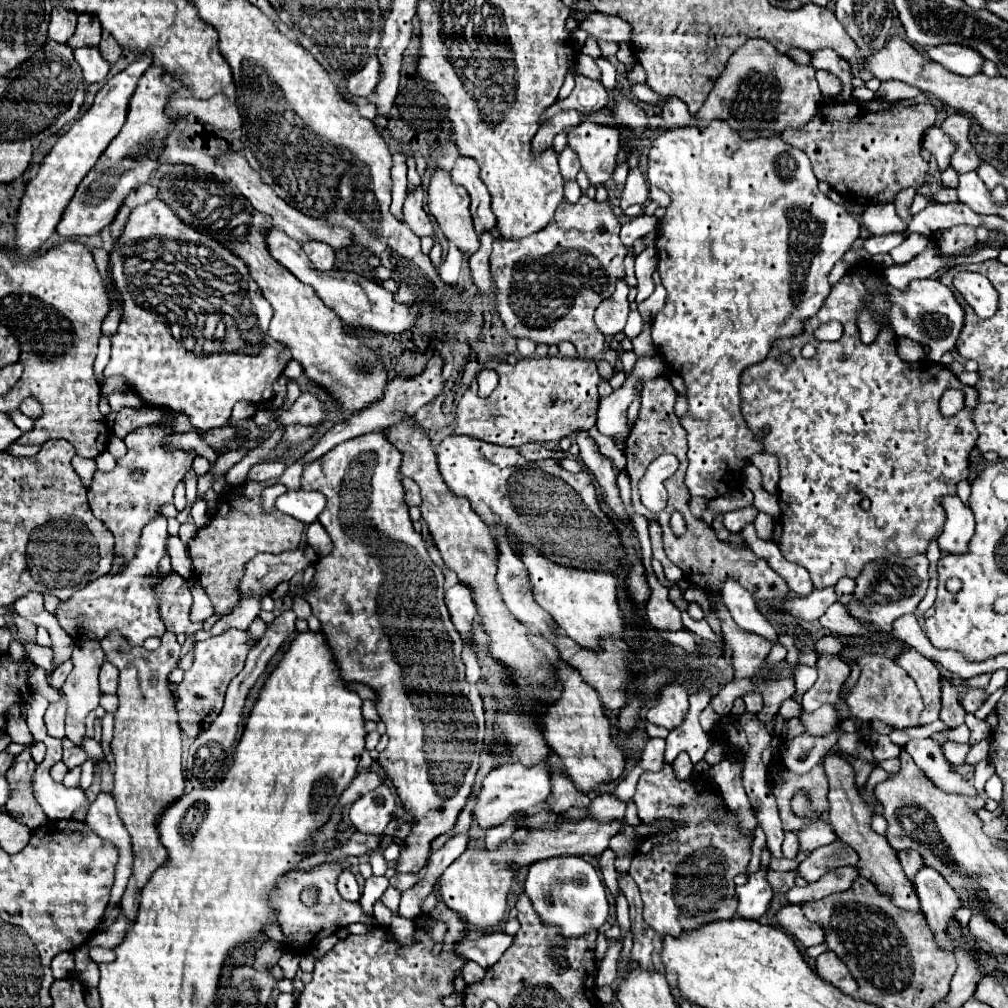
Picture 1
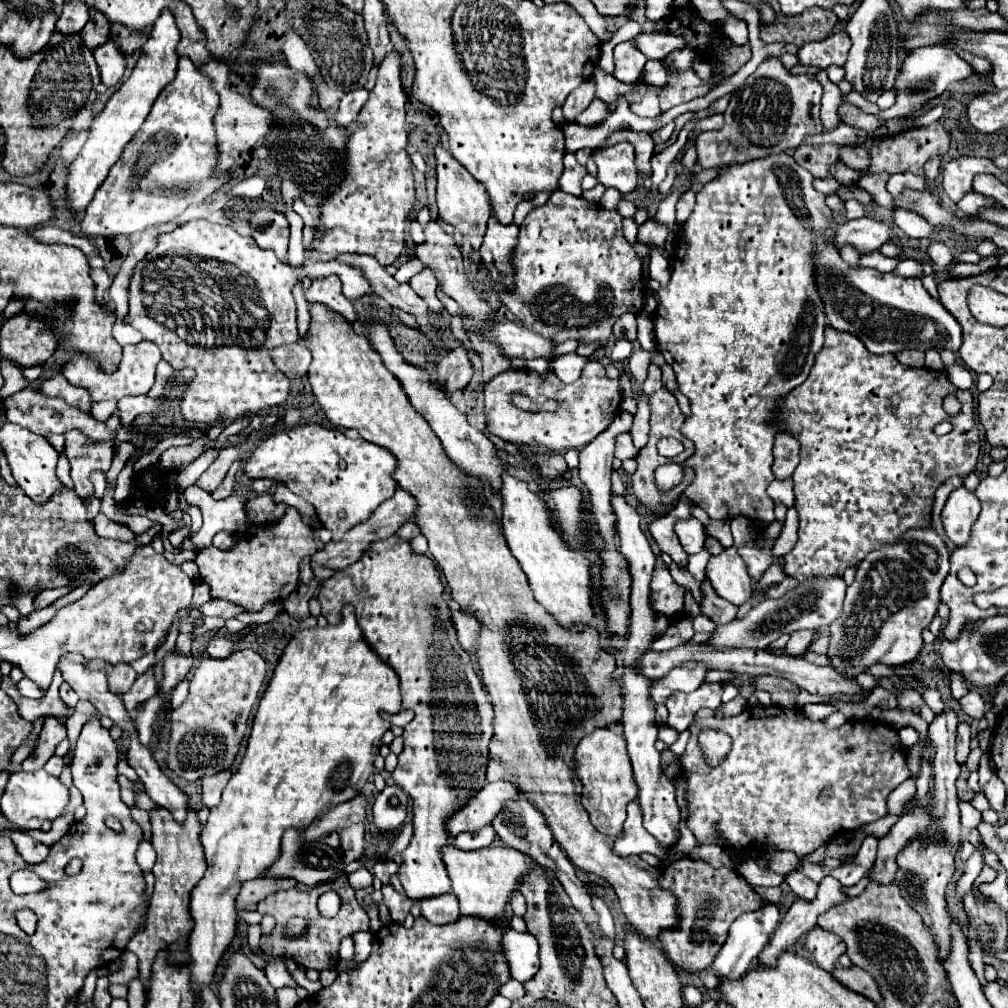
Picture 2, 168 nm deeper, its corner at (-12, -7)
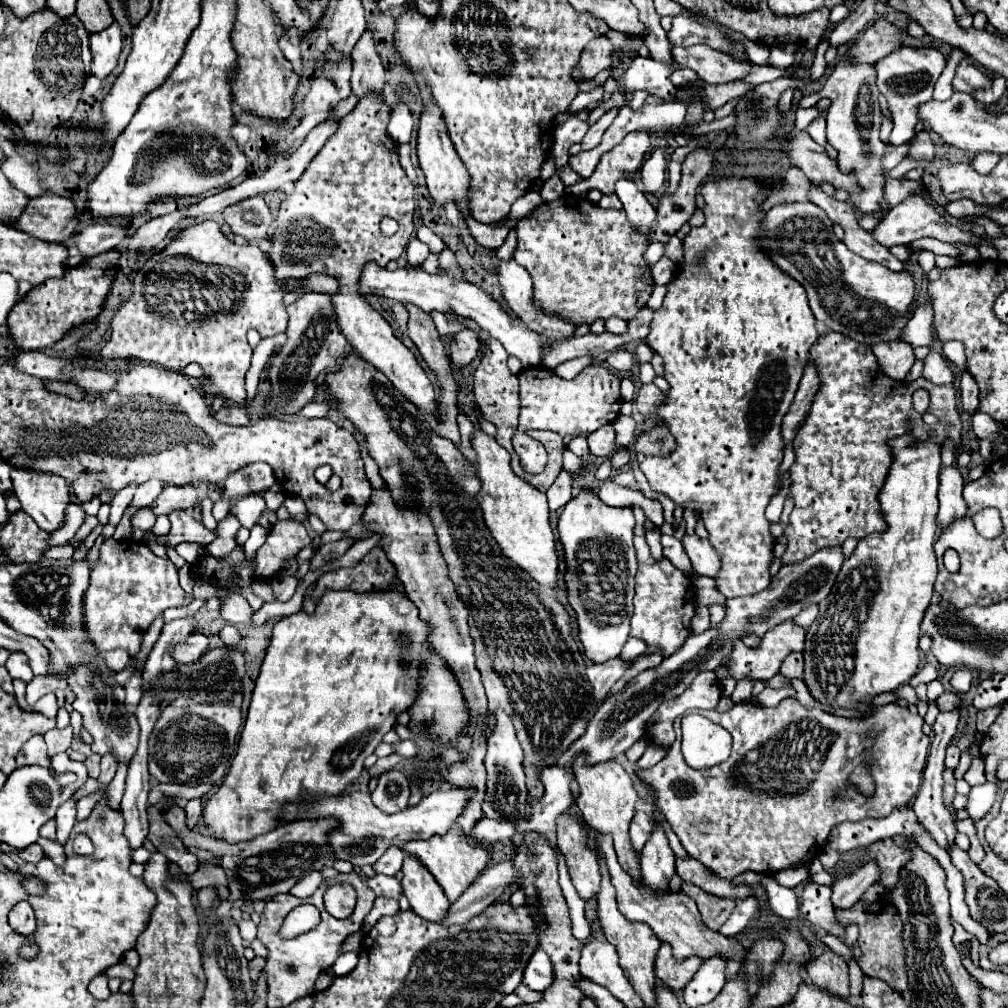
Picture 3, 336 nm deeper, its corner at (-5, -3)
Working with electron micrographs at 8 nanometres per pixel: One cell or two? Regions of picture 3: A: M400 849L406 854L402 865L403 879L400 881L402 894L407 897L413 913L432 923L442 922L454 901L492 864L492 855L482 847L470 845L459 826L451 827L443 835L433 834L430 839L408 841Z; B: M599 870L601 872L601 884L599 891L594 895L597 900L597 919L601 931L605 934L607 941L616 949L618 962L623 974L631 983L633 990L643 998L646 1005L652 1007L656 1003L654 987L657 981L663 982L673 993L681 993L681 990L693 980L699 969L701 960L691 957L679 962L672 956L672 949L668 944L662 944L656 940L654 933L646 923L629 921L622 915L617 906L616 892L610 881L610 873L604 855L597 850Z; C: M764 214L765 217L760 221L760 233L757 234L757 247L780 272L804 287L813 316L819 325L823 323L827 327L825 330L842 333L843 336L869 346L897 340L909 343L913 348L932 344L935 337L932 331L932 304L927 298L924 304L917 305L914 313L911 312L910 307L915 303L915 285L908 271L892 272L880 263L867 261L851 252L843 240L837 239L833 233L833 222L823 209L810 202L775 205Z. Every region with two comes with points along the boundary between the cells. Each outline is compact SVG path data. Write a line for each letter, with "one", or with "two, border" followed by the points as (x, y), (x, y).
A: two, border (406, 856), (413, 856), (426, 869), (451, 904)
B: two, border (662, 944), (656, 950), (653, 961), (654, 975), (657, 980)
C: two, border (912, 313), (900, 332), (899, 339)

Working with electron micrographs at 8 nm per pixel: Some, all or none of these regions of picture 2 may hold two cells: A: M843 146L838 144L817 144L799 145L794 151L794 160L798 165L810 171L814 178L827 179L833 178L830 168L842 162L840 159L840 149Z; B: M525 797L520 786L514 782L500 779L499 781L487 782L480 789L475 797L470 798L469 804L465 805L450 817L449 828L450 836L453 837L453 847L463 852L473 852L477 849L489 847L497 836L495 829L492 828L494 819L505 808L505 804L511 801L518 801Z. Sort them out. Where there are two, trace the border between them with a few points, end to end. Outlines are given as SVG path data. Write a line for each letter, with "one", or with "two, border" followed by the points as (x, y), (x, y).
A: one
B: two, border (491, 826), (488, 825), (478, 830), (464, 830), (453, 837)

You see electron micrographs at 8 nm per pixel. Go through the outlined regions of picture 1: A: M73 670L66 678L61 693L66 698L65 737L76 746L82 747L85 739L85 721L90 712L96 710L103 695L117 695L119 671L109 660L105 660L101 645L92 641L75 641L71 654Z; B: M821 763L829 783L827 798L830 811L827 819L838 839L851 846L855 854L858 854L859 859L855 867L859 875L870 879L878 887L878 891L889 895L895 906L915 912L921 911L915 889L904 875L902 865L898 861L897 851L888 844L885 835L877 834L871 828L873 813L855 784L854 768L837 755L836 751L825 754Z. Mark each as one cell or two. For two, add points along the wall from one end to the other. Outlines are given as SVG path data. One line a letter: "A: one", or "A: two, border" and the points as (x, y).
A: two, border (105, 660), (100, 666), (98, 673), (98, 687), (103, 694)
B: one

